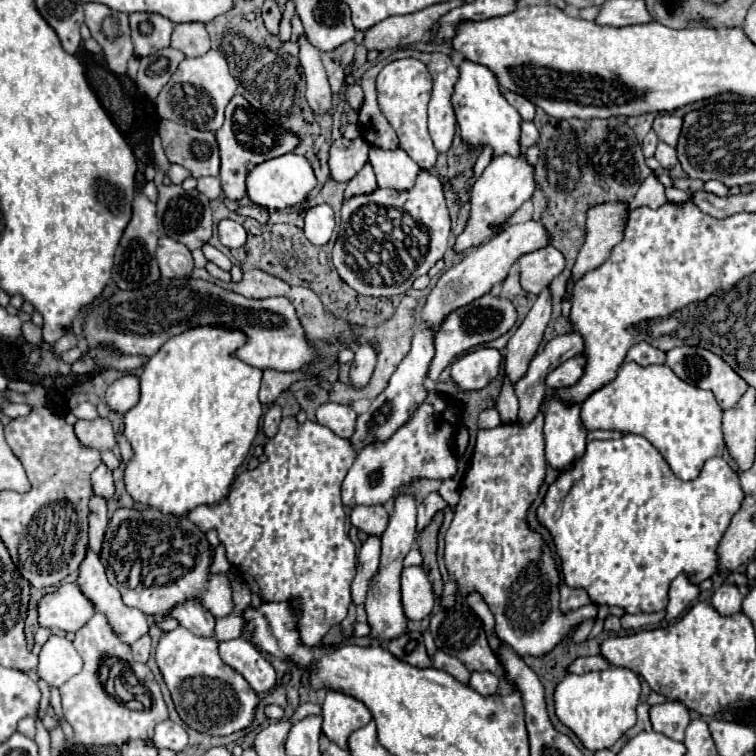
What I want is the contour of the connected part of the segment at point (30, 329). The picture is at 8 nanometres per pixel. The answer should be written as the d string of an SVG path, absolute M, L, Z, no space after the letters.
M32 321L22 323L22 335L24 335L24 339L26 339L28 343L32 343L32 345L42 343L42 331L40 331L40 327L36 327Z

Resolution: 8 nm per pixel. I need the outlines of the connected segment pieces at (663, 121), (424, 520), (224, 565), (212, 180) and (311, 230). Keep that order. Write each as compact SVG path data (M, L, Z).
M660 113L656 119L654 119L654 131L658 135L660 141L676 147L676 141L678 141L678 135L680 135L680 127L682 127L682 119L672 115L672 113Z
M438 491L430 493L430 495L420 503L420 507L418 507L418 531L422 531L422 529L430 523L430 519L434 517L434 513L436 513L436 511L442 511L446 505L448 505L448 503L440 497Z
M220 543L215 551L214 561L211 565L212 573L226 574L231 569L231 564L226 558L224 546Z
M200 177L198 179L198 189L208 197L216 199L220 195L220 181L216 177Z
M322 203L306 211L304 233L310 243L326 245L334 235L334 227L336 227L336 221L334 221L334 211L330 205Z

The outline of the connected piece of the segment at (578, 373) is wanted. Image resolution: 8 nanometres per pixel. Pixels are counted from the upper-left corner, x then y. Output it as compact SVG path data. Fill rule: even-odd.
M576 355L568 361L564 361L560 367L556 367L548 379L546 385L550 389L564 389L564 387L572 387L580 381L580 377L584 375L584 367L586 367L586 357L584 355Z

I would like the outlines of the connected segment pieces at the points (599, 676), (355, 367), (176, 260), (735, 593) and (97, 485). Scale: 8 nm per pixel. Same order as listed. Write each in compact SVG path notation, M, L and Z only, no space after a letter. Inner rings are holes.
M624 667L592 671L584 675L566 675L554 691L554 709L560 723L574 731L590 751L610 749L636 723L636 705L640 697L640 679Z
M364 343L358 347L356 351L356 357L352 361L352 369L350 369L350 383L354 387L362 387L368 383L372 371L374 371L374 365L376 365L376 351L372 345Z
M160 237L158 249L156 249L156 259L160 265L162 277L168 277L168 279L188 277L194 269L190 249L170 237Z
M724 583L714 591L712 607L720 615L734 615L734 613L738 613L742 609L742 599L744 599L744 595L738 591L736 585Z
M102 463L94 473L92 473L92 487L94 493L102 495L102 497L112 497L114 493L114 483L112 483L112 471Z

